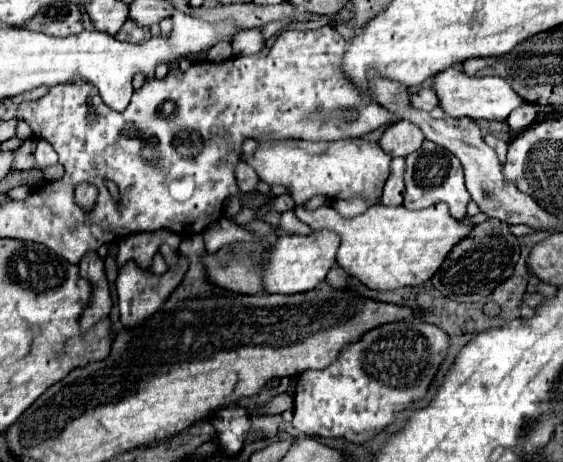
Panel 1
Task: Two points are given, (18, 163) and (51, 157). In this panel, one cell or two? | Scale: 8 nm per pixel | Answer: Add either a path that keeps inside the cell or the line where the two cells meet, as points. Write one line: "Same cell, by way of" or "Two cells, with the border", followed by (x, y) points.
Two cells, with the border (35, 168), (36, 161), (34, 158), (34, 152), (36, 151), (37, 139)

